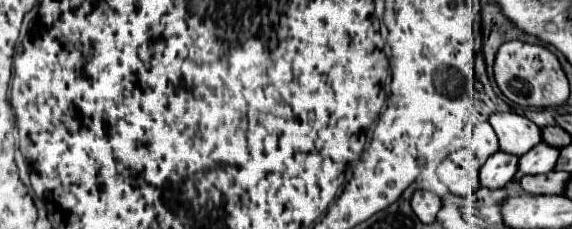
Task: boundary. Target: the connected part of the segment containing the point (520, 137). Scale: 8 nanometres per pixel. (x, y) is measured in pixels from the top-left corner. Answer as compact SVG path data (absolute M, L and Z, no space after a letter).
M514 111L492 113L488 123L492 125L492 129L500 141L500 149L510 155L520 157L542 141L540 127L534 125L528 117L518 115Z

